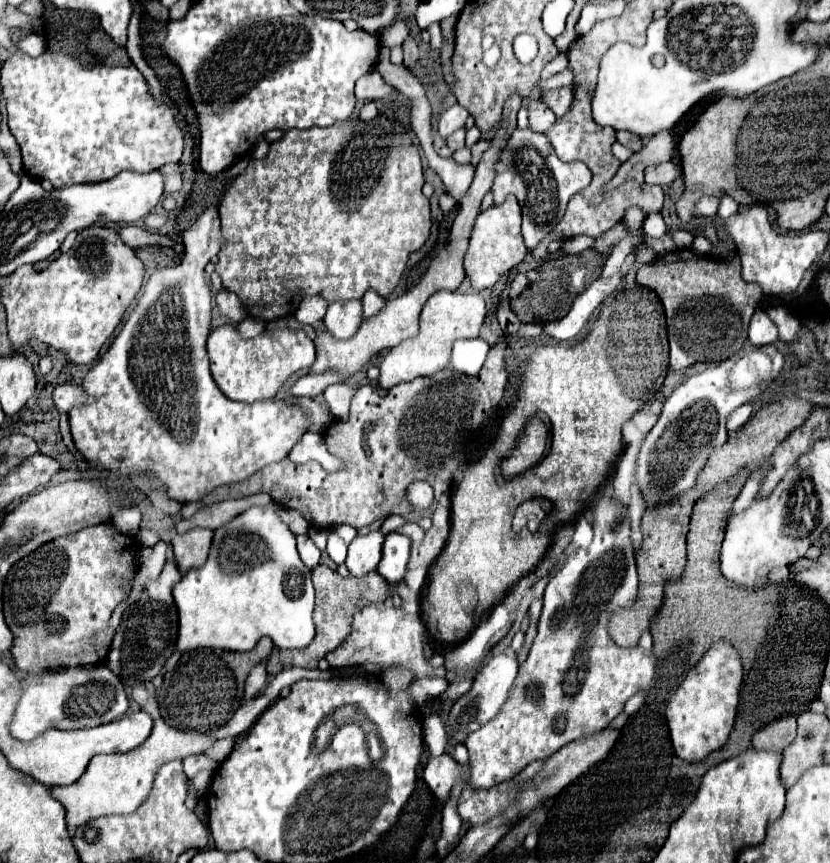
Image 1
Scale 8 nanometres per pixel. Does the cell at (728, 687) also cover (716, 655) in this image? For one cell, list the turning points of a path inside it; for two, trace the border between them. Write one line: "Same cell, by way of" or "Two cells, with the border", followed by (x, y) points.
Same cell, by way of (716, 687)

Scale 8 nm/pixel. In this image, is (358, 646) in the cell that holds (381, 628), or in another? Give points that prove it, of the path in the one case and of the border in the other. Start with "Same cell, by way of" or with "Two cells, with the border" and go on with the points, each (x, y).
Same cell, by way of (371, 634)

